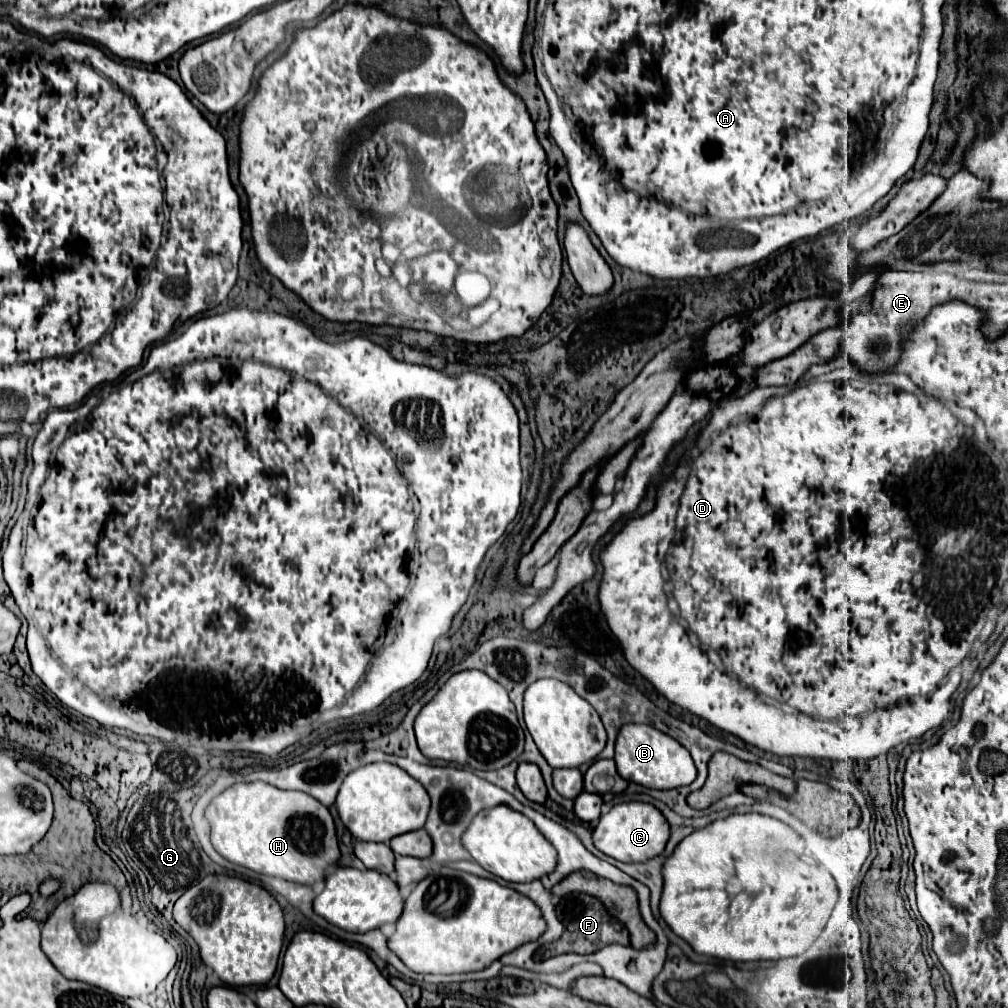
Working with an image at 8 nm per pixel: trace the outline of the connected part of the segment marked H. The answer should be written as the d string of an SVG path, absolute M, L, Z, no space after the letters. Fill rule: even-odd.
M263 781L233 783L207 805L205 817L211 825L211 845L215 847L215 851L227 861L261 875L279 877L301 885L313 885L317 881L323 881L325 867L333 865L339 859L335 825L329 809L315 797L301 791L283 791Z

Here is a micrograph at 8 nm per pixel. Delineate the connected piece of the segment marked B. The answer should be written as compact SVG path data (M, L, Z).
M623 725L615 743L615 763L623 779L649 789L675 789L695 781L697 769L687 749L651 725Z

